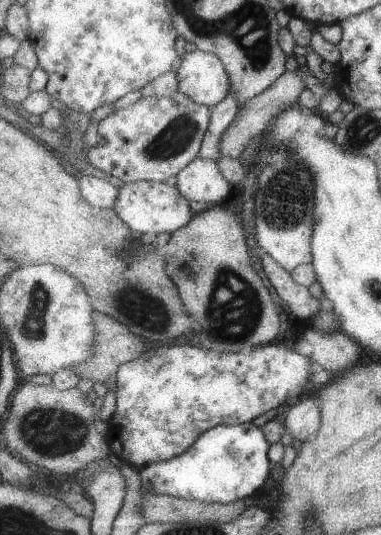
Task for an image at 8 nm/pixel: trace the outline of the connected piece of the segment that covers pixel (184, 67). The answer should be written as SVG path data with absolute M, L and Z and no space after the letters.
M200 49L186 53L177 69L180 92L199 104L213 108L225 100L232 90L232 78L225 69L224 62L215 54Z

